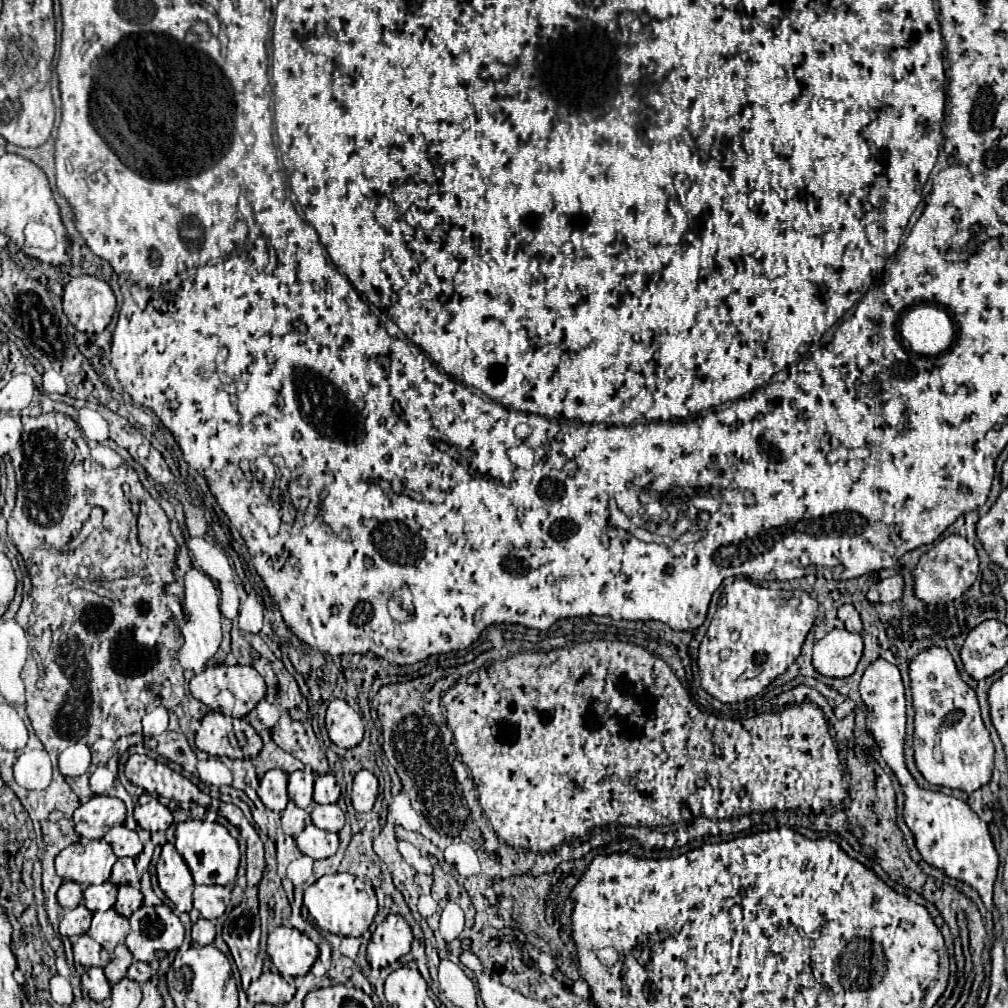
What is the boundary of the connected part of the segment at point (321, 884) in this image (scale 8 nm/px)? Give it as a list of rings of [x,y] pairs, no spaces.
[[[348,872],[322,876],[318,878],[306,892],[304,892],[304,906],[308,908],[310,916],[318,924],[320,930],[338,934],[338,936],[362,936],[370,924],[374,922],[374,916],[378,912],[376,896],[366,892],[366,886],[362,880]]]

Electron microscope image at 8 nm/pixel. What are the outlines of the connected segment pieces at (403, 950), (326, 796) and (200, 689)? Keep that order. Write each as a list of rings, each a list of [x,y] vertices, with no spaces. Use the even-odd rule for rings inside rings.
[[[390,914],[374,930],[368,942],[368,962],[374,970],[386,968],[404,954],[408,954],[410,944],[412,944],[412,930],[408,922],[398,914]]]
[[[334,772],[318,776],[314,782],[314,802],[316,804],[334,804],[340,796],[340,786],[334,778]]]
[[[222,664],[222,666],[210,666],[210,668],[202,670],[200,674],[196,674],[190,680],[190,692],[196,700],[206,704],[212,712],[228,714],[232,718],[244,718],[264,698],[266,684],[264,684],[264,678],[252,666],[240,666],[240,664],[238,666],[226,666],[226,664]],[[222,696],[230,696],[226,706],[224,706]]]

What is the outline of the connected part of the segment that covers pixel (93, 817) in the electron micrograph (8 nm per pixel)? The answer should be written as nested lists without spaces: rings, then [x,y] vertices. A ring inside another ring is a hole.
[[[92,796],[74,812],[76,834],[82,838],[102,838],[112,826],[124,824],[127,808],[122,800],[110,796]]]

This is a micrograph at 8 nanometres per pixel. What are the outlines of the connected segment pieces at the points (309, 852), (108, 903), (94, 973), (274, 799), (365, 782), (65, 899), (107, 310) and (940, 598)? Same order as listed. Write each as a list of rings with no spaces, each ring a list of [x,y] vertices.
[[[314,824],[306,826],[304,832],[296,838],[296,844],[302,854],[314,858],[314,860],[324,860],[336,854],[338,850],[338,834],[326,832],[316,828]]]
[[[104,882],[98,886],[88,886],[84,890],[84,900],[86,900],[86,908],[92,912],[98,910],[108,910],[114,906],[116,902],[116,884],[112,882]]]
[[[90,968],[90,970],[86,970],[82,974],[82,988],[96,1002],[104,1002],[106,998],[110,998],[110,984],[108,984],[102,968]]]
[[[280,770],[266,772],[260,780],[258,788],[258,798],[262,804],[274,812],[284,812],[286,804],[289,802],[288,792],[288,775]]]
[[[360,770],[352,786],[352,806],[356,812],[370,812],[378,798],[378,780],[370,770]]]
[[[64,880],[58,890],[58,904],[62,908],[76,908],[80,902],[82,902],[82,886],[72,880]]]
[[[82,274],[64,286],[62,306],[76,330],[102,332],[116,312],[116,298],[104,280]]]
[[[948,536],[930,548],[912,570],[914,594],[926,604],[948,604],[960,598],[978,576],[978,552],[962,536]]]

